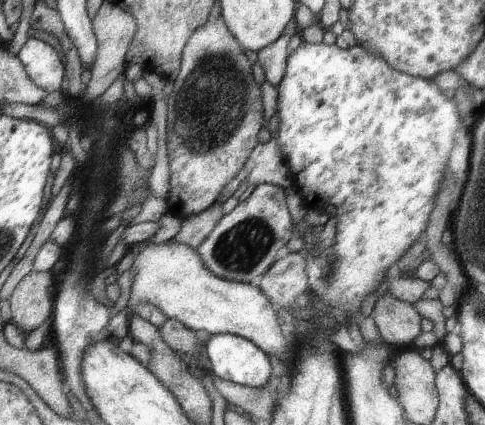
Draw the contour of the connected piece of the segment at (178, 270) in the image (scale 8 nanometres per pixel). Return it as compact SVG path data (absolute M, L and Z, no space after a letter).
M177 238L158 245L143 241L126 250L133 251L138 253L131 268L134 285L126 308L106 326L108 332L105 334L111 343L119 345L129 340L131 308L139 303L149 303L160 308L168 319L178 320L191 330L240 336L254 342L271 358L279 354L286 354L289 358L291 343L286 342L278 324L277 310L262 289L254 288L249 283L216 277L203 264L199 254Z

